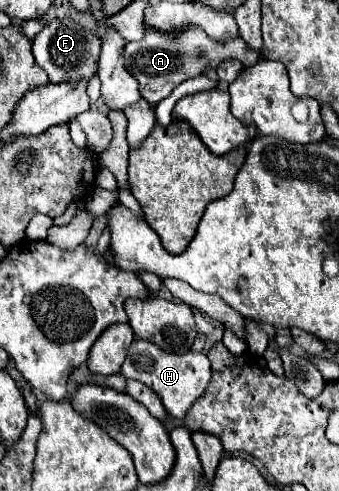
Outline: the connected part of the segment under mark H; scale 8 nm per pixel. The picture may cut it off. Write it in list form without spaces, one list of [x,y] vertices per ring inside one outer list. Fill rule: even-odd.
[[[133,340],[127,360],[121,368],[125,378],[135,378],[147,384],[163,402],[165,410],[173,416],[183,420],[191,404],[203,394],[209,384],[209,360],[203,352],[185,352],[185,354],[169,354],[159,346],[151,344],[149,340]]]

